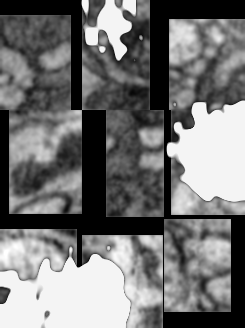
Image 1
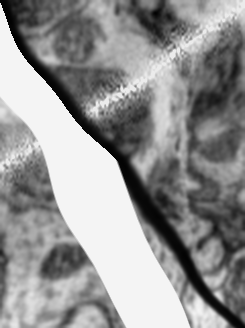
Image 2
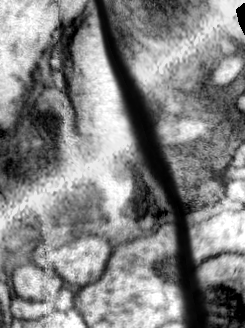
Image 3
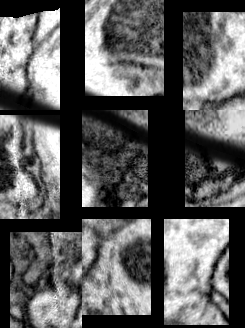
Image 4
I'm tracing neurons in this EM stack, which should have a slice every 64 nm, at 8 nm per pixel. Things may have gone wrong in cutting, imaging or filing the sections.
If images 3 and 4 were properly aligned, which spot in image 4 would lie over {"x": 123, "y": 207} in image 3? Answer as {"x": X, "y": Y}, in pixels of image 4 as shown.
{"x": 89, "y": 199}

